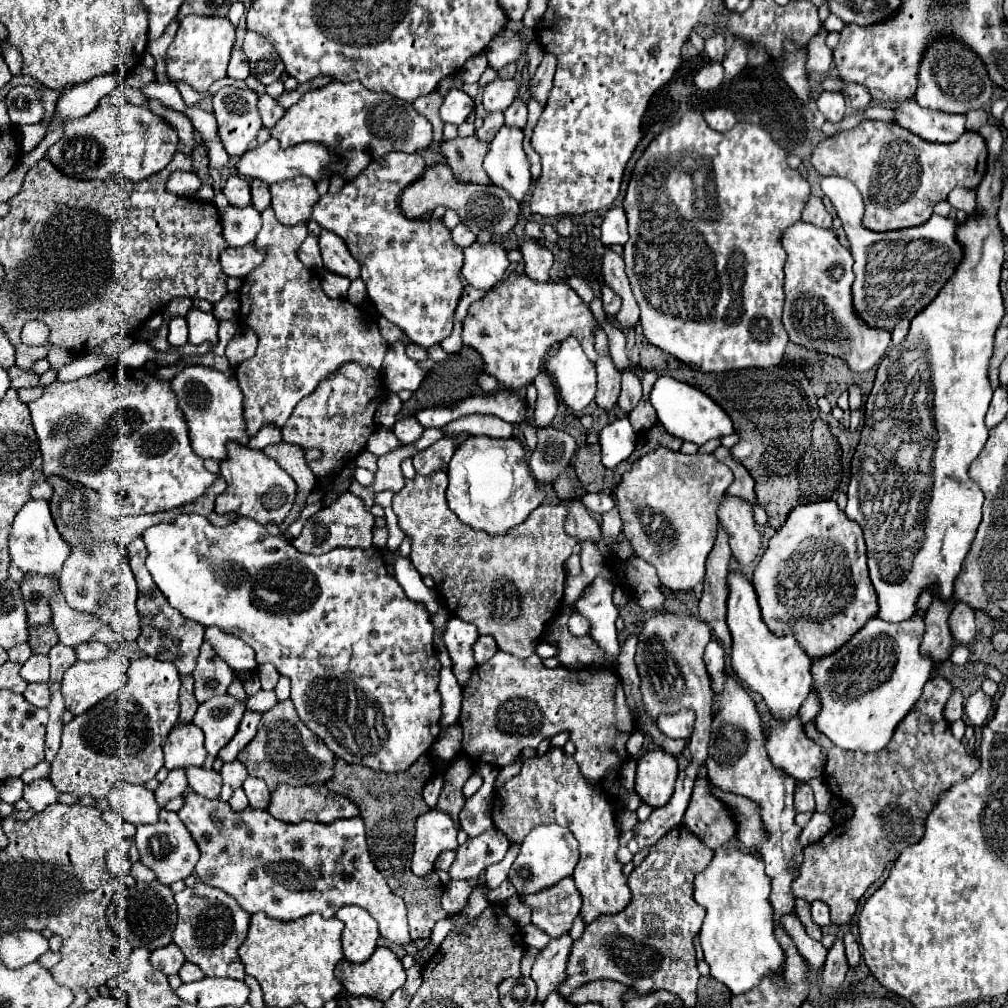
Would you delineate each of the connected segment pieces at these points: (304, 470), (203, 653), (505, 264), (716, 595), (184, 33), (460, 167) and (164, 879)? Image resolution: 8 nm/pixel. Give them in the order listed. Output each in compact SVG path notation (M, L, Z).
M276 443L276 445L268 445L262 449L268 457L272 457L298 485L298 493L296 493L296 501L294 501L294 507L292 511L288 513L286 517L286 525L290 525L302 511L304 503L306 503L306 497L314 491L316 487L316 479L314 479L314 473L310 471L306 459L304 459L304 451L300 445L290 445L290 443Z
M204 643L200 647L198 665L192 673L196 701L204 703L214 695L226 693L228 685L232 683L232 675L234 671L214 653L214 649L208 643Z
M474 243L464 249L464 279L478 289L490 289L506 279L510 267L506 249L500 243Z
M724 525L718 527L716 545L708 555L706 563L706 579L704 579L704 595L700 599L700 619L710 625L716 639L724 649L730 649L732 639L726 625L726 573L730 571L730 545L728 531Z
M188 15L186 19L182 19L176 37L172 41L172 45L168 47L168 59L166 59L166 73L170 77L172 83L178 81L186 81L188 85L192 85L196 91L208 91L208 87L216 81L226 77L226 67L230 61L230 51L236 39L236 29L234 25L226 19L226 17L198 17L198 15Z
M476 135L472 137L456 137L452 141L446 141L442 145L442 153L444 153L444 161L454 167L452 171L468 183L484 183L490 185L490 177L486 177L484 169L482 169L482 161L486 151L490 149L490 143L480 141Z
M160 811L158 823L152 825L138 825L134 835L136 847L140 851L140 859L146 867L156 871L158 881L170 885L174 881L182 881L194 873L194 865L198 861L198 845L194 843L190 831L182 825L180 817L170 811Z

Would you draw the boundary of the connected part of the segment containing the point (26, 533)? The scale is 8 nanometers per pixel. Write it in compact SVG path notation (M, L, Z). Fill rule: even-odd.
M34 499L28 501L14 517L14 525L10 529L10 541L8 541L8 553L12 565L22 569L24 573L36 573L36 575L50 575L56 577L62 571L64 561L70 555L70 545L60 537L50 509L48 501Z

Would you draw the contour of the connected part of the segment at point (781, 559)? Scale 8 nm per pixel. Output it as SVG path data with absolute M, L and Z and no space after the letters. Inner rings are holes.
M832 499L798 505L790 511L786 523L770 539L766 553L754 571L752 585L756 589L766 627L776 635L794 635L810 659L834 653L858 629L862 629L878 609L876 593L868 577L862 529L856 521L848 519Z

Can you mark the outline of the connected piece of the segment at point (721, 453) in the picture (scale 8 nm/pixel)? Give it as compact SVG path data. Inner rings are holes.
M718 447L718 449L714 451L714 457L720 459L722 463L726 463L726 465L732 469L732 473L734 473L734 483L728 487L726 493L728 493L730 497L740 497L740 499L748 501L750 505L754 505L754 503L756 503L754 479L750 477L750 473L746 471L746 467L744 467L740 461L736 461L726 447Z

